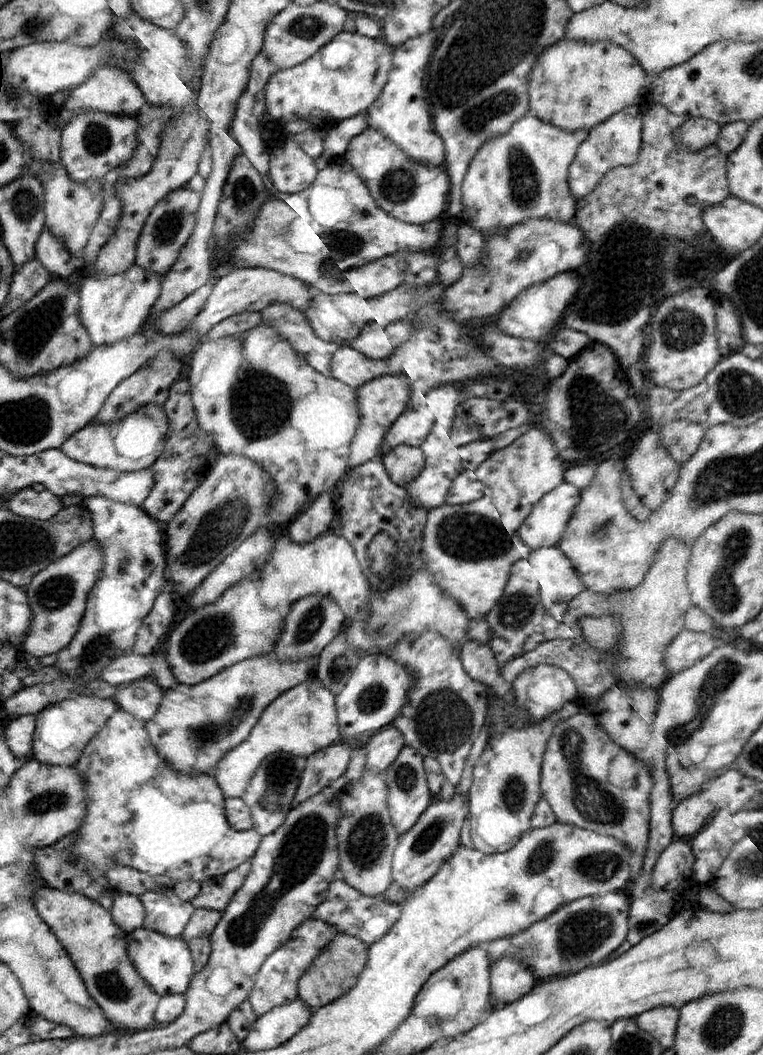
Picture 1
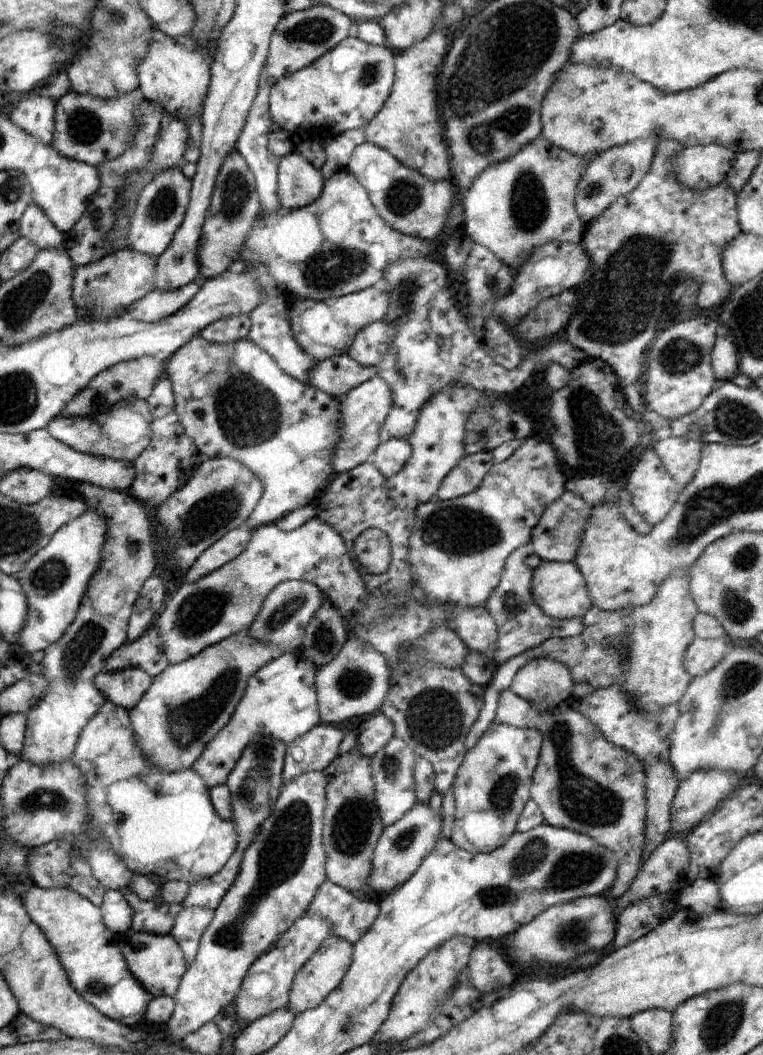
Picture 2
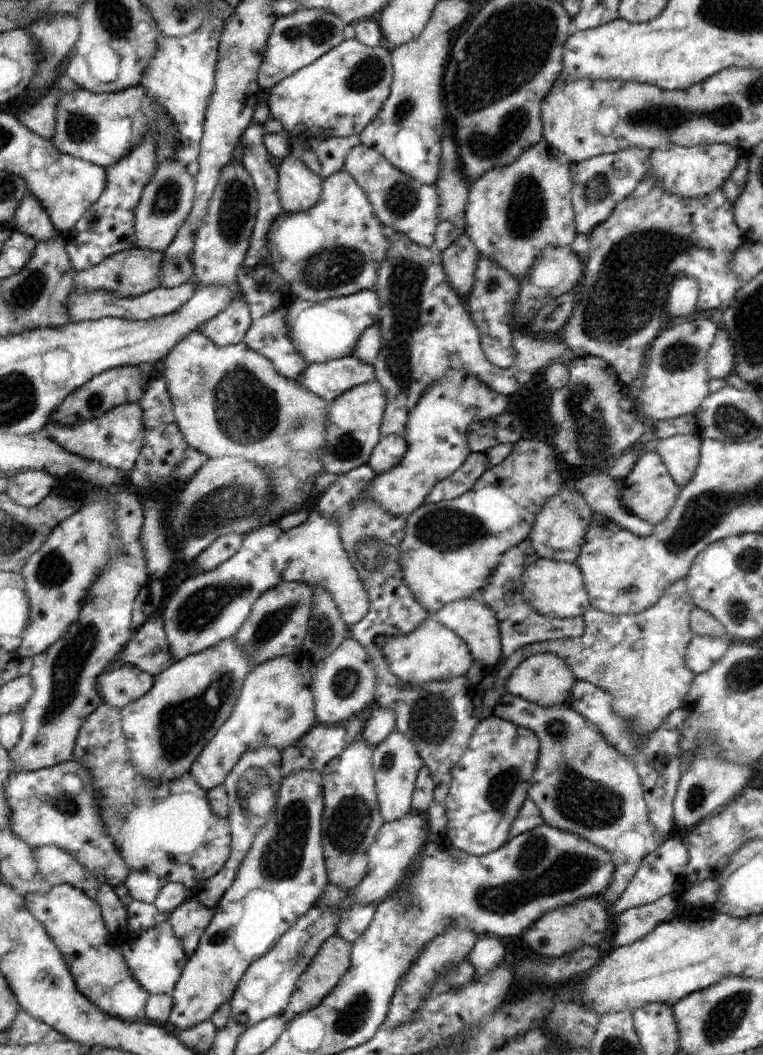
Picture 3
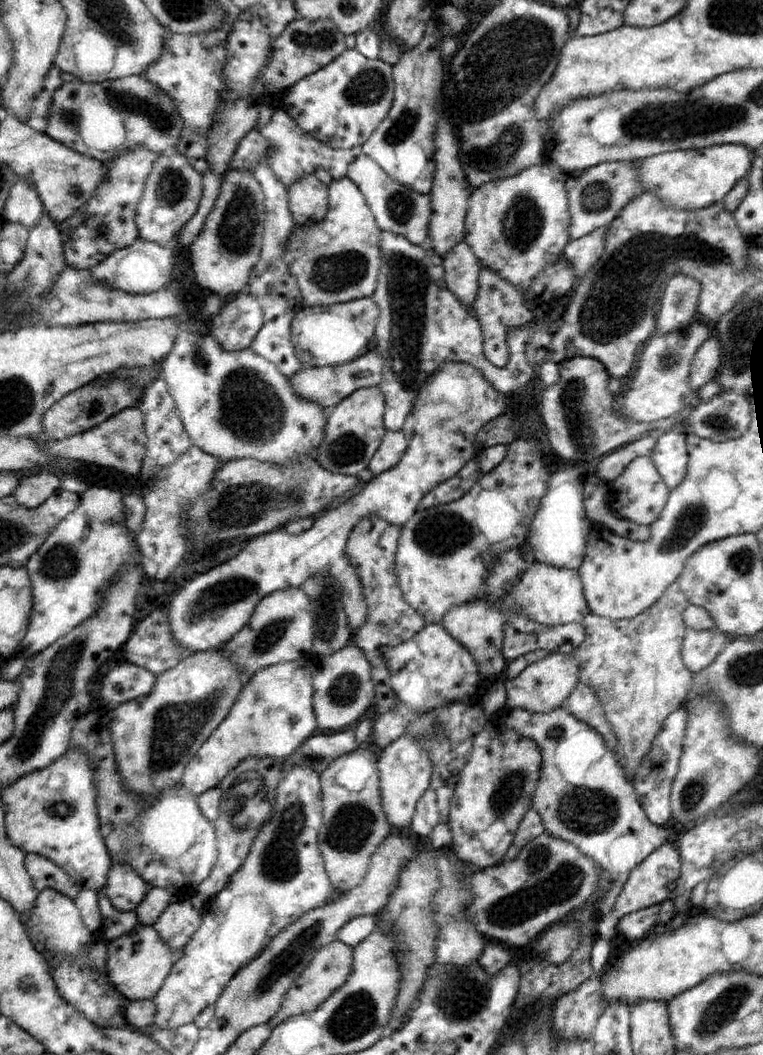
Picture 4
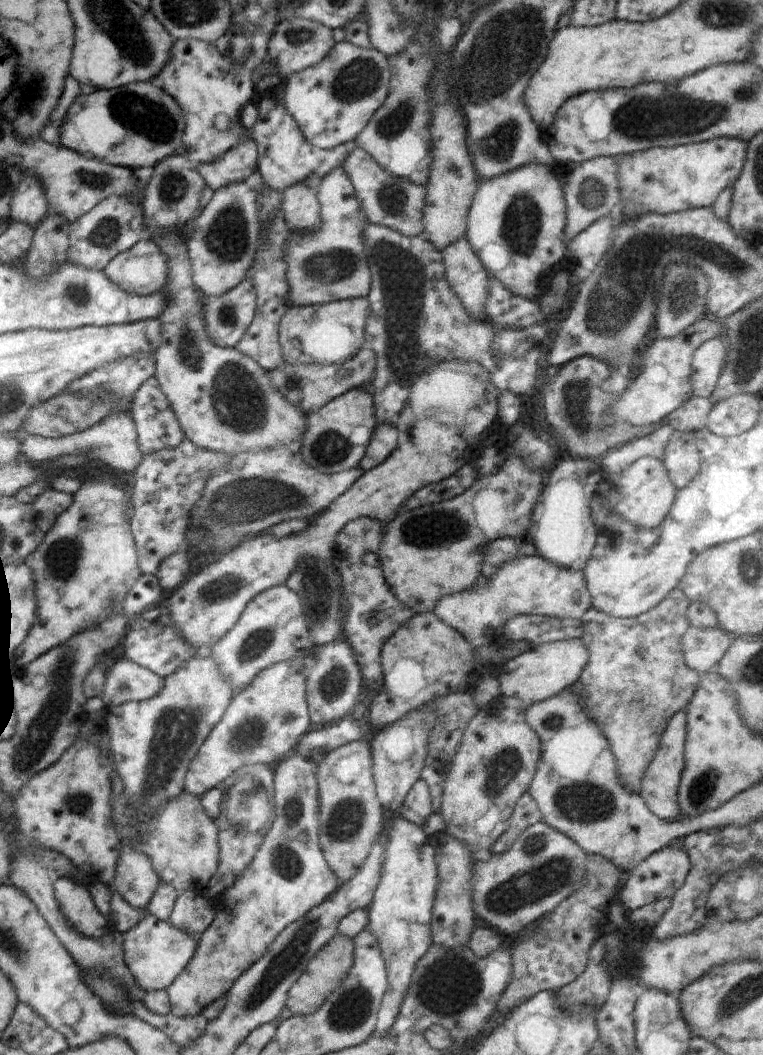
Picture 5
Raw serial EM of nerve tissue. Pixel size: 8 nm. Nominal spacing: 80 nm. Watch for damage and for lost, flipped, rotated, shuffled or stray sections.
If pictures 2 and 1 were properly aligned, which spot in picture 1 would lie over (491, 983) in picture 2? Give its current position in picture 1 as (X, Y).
(512, 984)

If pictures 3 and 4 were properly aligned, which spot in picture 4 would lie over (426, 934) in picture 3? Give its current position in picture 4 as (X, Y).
(433, 945)

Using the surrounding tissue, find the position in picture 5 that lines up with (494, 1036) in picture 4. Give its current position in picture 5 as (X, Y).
(486, 1024)

